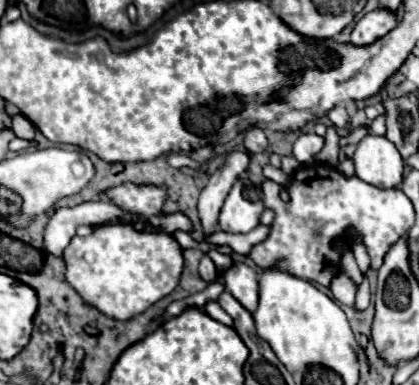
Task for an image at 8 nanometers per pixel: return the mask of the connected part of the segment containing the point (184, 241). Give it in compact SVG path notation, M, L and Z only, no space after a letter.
M177 230L177 232L173 232L173 238L183 246L183 248L201 248L203 252L207 252L207 242L203 242L203 244L195 244L193 242L193 238L187 234L187 232L183 232L183 230Z

